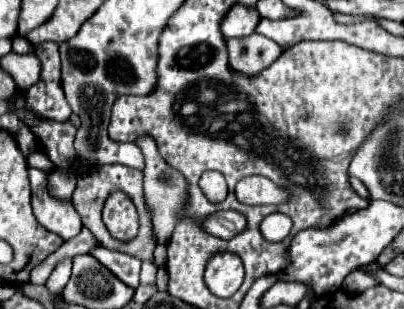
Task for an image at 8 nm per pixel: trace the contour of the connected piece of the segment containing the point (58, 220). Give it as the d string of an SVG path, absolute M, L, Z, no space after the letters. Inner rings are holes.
M29 168L29 180L33 190L33 212L41 226L59 234L63 240L71 240L83 228L81 218L69 200L59 200L49 194L47 186L49 172Z

